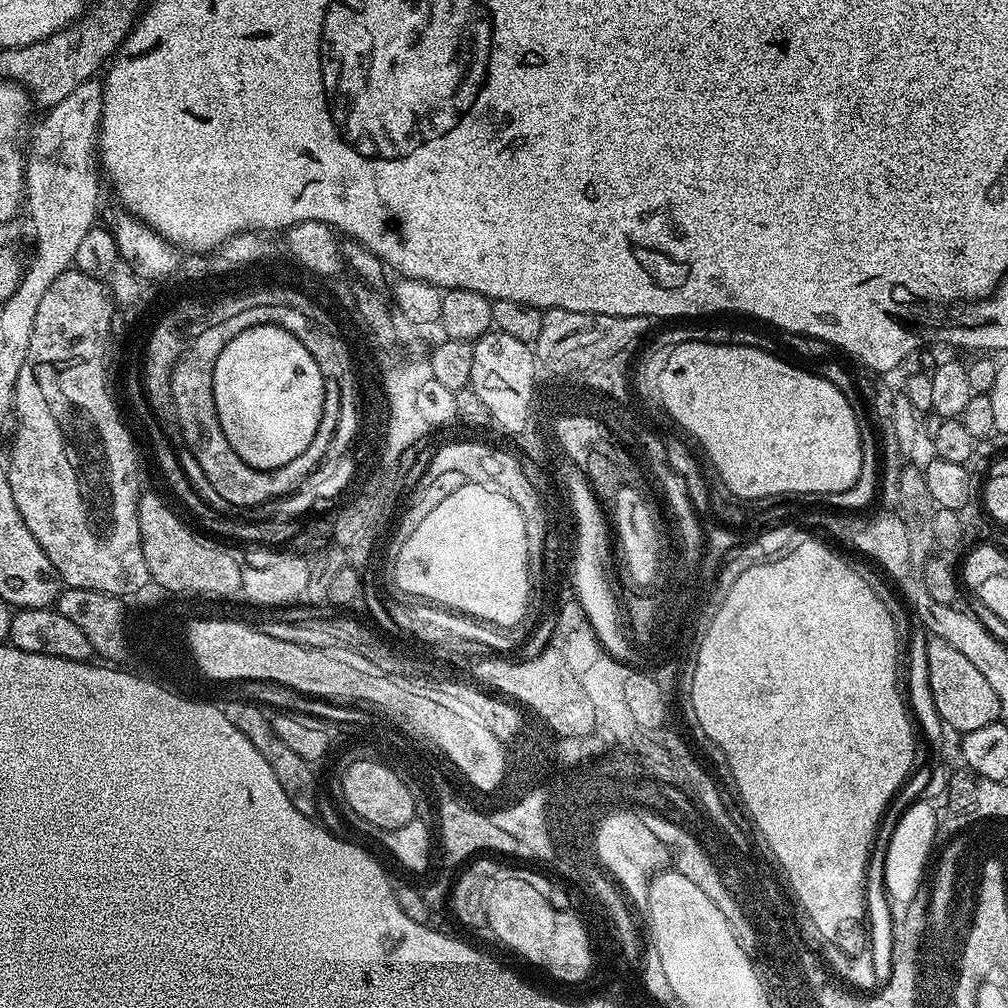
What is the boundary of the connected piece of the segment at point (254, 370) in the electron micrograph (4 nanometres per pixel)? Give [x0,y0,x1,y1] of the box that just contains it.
[214,324,326,472]

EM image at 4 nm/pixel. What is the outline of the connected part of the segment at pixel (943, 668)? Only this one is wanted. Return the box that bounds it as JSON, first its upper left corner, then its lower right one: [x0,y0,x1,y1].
[926,636,1000,734]

